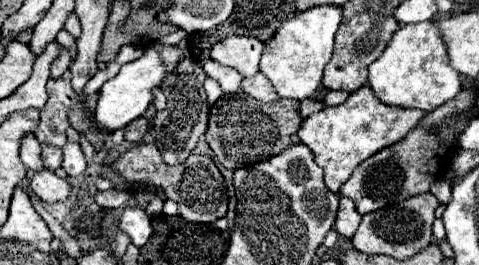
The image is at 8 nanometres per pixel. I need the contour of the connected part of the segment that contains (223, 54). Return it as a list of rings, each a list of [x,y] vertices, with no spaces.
[[[227,36],[211,48],[211,60],[231,66],[243,72],[245,78],[259,72],[259,58],[263,52],[263,42],[251,40],[247,36]]]

